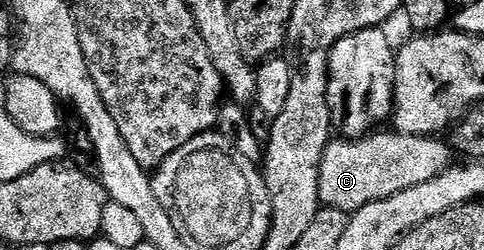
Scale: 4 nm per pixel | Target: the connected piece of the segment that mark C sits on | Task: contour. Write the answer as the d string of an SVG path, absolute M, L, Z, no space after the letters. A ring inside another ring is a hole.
M370 133L360 139L334 138L323 153L323 161L319 169L319 197L322 204L350 213L363 209L363 205L371 205L371 201L383 201L383 197L391 197L395 193L403 193L403 189L411 189L411 185L419 185L423 181L431 181L431 177L439 177L439 173L448 171L451 166L451 147L448 142L428 135L399 135L388 133Z

